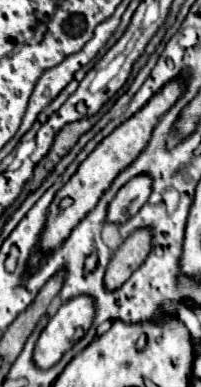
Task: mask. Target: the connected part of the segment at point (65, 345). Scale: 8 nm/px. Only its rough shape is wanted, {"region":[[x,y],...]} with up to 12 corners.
{"region":[[90,296],[60,306],[42,330],[34,364],[52,368],[92,324]]}

